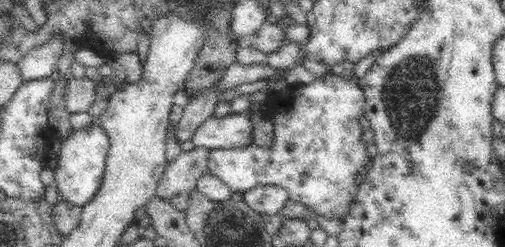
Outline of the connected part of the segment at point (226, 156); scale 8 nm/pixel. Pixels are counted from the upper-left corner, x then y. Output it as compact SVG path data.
M353 72L350 76L343 77L334 75L332 80L315 80L310 84L295 87L293 94L289 96L289 102L291 104L285 104L285 108L280 113L276 113L273 116L272 124L274 125L274 139L271 147L262 147L253 143L252 145L246 146L245 148L232 148L232 149L215 149L210 150L207 154L207 166L209 172L219 178L226 186L231 190L231 193L245 193L246 191L252 190L260 185L279 184L279 186L285 188L288 191L289 199L293 202L300 202L306 207L311 207L315 210L317 215L323 216L328 220L335 218L342 220L349 211L349 208L355 199L355 194L358 192L358 186L356 184L357 175L363 170L363 168L369 164L366 164L369 158L366 157L366 145L362 140L363 130L360 126L360 117L364 115L363 104L364 104L363 89L359 86L359 77Z

